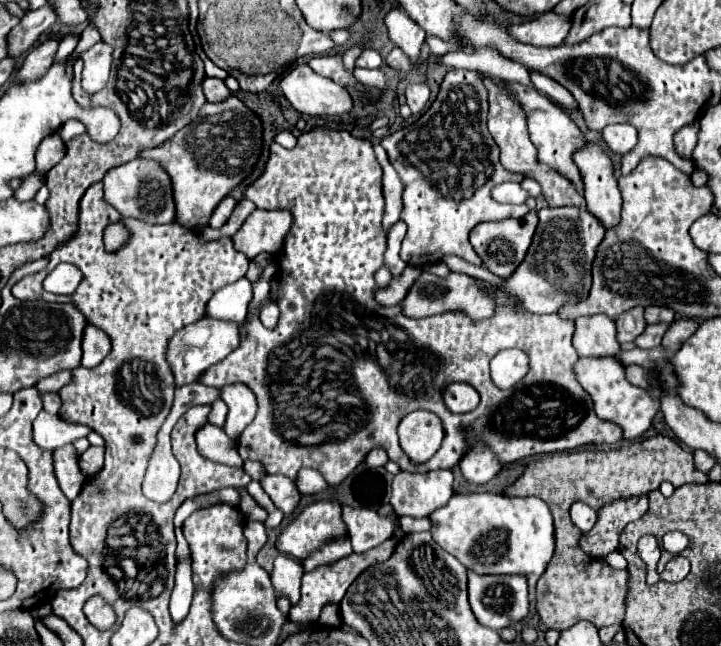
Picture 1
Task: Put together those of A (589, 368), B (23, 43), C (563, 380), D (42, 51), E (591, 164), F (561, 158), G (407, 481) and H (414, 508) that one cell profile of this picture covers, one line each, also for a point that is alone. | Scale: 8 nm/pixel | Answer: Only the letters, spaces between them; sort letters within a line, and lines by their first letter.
A
B
C
D
E
F
G H

